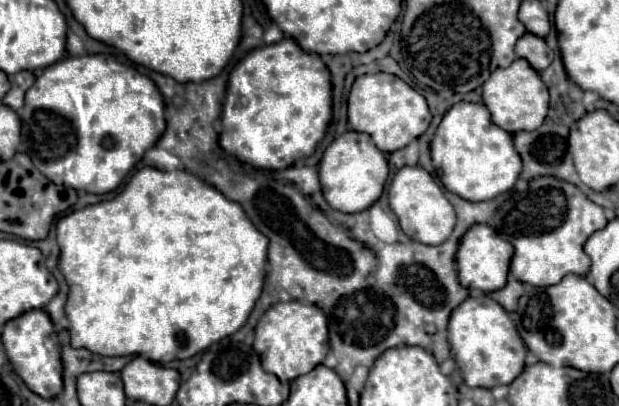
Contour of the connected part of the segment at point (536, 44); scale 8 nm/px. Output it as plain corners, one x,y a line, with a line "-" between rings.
525,32
525,36
521,36
515,44
515,54
519,58
529,60
529,64
535,70
545,70
551,64
551,50
545,44
545,40
541,36
533,36
531,32

